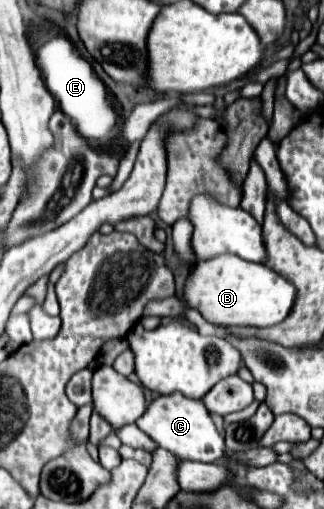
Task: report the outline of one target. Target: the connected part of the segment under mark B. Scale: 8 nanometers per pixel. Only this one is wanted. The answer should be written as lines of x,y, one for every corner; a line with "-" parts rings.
238,256
212,258
210,262
198,262
198,274
186,280
184,296
190,308
196,308
208,322
226,326
276,326
294,308
296,288
290,280
264,264
246,262

